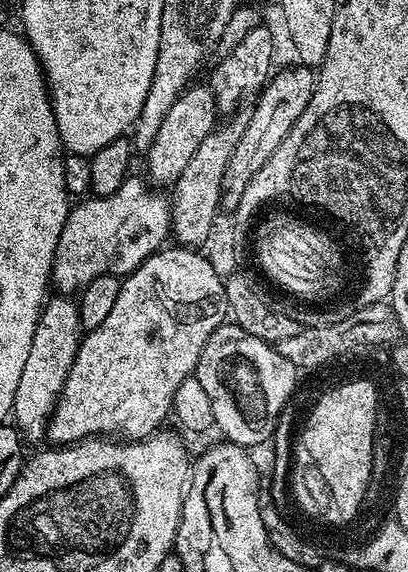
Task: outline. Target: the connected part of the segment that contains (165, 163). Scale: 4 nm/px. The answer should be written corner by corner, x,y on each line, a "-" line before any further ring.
205,83
197,84
190,84
189,88
181,92
179,99
171,103
171,111
167,111
151,147
144,154
145,165
149,168
148,180
154,186
172,186
179,175
183,175
183,170
191,160
191,155
195,155
199,143
203,143
203,139
207,139
209,132
218,124
219,114
212,89

